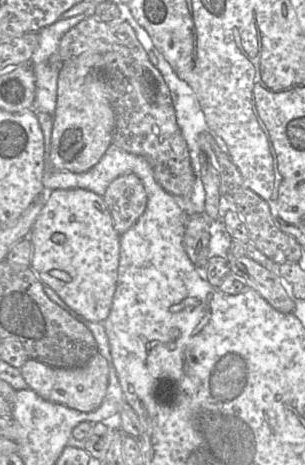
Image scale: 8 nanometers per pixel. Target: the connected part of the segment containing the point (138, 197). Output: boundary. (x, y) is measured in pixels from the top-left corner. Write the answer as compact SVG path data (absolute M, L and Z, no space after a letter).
M133 173L114 179L102 197L120 236L143 215L148 201L141 179Z

